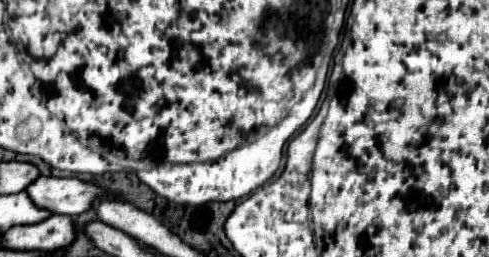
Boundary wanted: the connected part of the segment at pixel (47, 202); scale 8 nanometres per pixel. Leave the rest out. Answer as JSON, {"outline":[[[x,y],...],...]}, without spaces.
{"outline":[[[40,176],[26,188],[30,200],[50,214],[82,214],[88,210],[96,200],[106,198],[108,192],[86,184],[78,178],[54,178],[54,176]]]}

